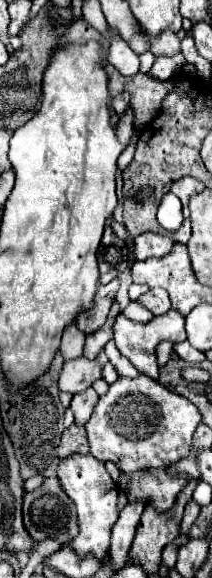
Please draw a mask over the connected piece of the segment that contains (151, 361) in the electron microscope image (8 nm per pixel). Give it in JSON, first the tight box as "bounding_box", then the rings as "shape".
{"bounding_box":[113,310,185,380],"shape":[[[169,310],[167,314],[163,316],[155,316],[151,322],[147,324],[141,324],[141,322],[135,322],[135,320],[129,320],[127,316],[119,314],[113,322],[113,342],[117,344],[119,352],[131,360],[131,364],[145,376],[157,380],[159,376],[159,366],[157,366],[157,356],[155,356],[155,348],[159,346],[159,342],[163,340],[169,340],[169,342],[183,342],[185,340],[185,318],[175,312],[175,310]]]}

